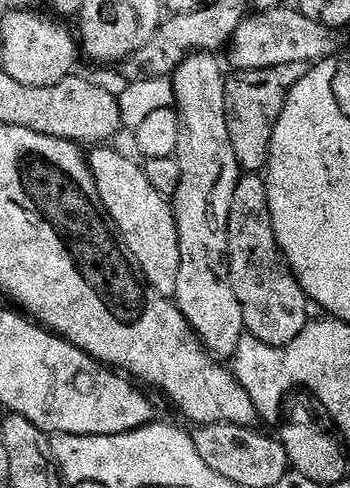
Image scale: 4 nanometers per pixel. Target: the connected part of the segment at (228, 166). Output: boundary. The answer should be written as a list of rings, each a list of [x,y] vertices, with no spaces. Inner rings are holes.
[[[193,52],[178,65],[172,73],[172,95],[174,111],[180,117],[180,137],[175,159],[180,164],[180,181],[174,197],[176,229],[180,243],[180,265],[178,266],[178,286],[174,303],[182,315],[188,319],[200,343],[213,357],[228,362],[240,348],[240,339],[245,339],[246,329],[242,306],[234,298],[234,290],[228,283],[228,219],[230,202],[238,186],[242,169],[230,142],[230,130],[226,130],[226,94],[224,81],[226,72],[220,69],[217,57],[210,52]]]

